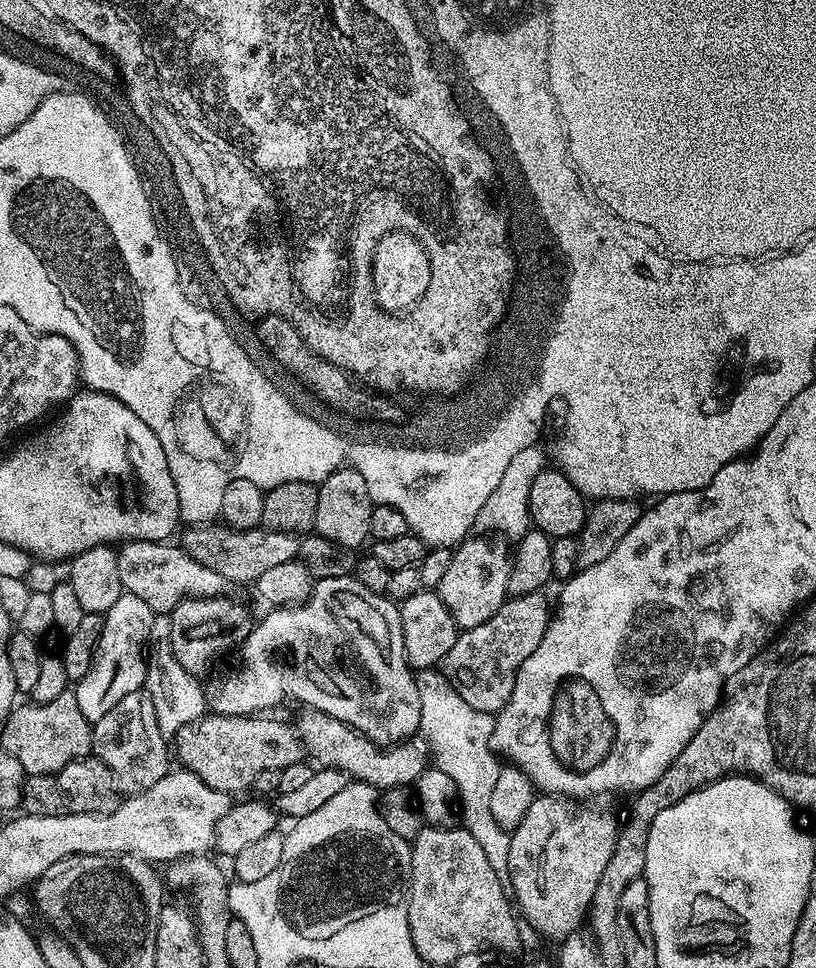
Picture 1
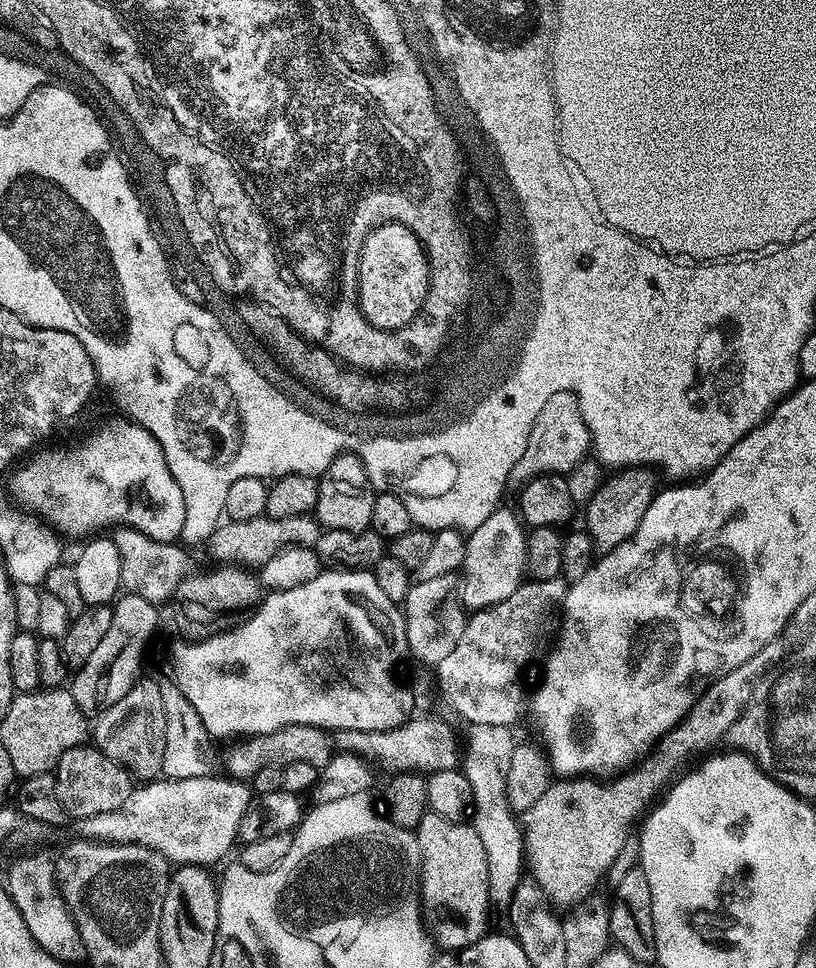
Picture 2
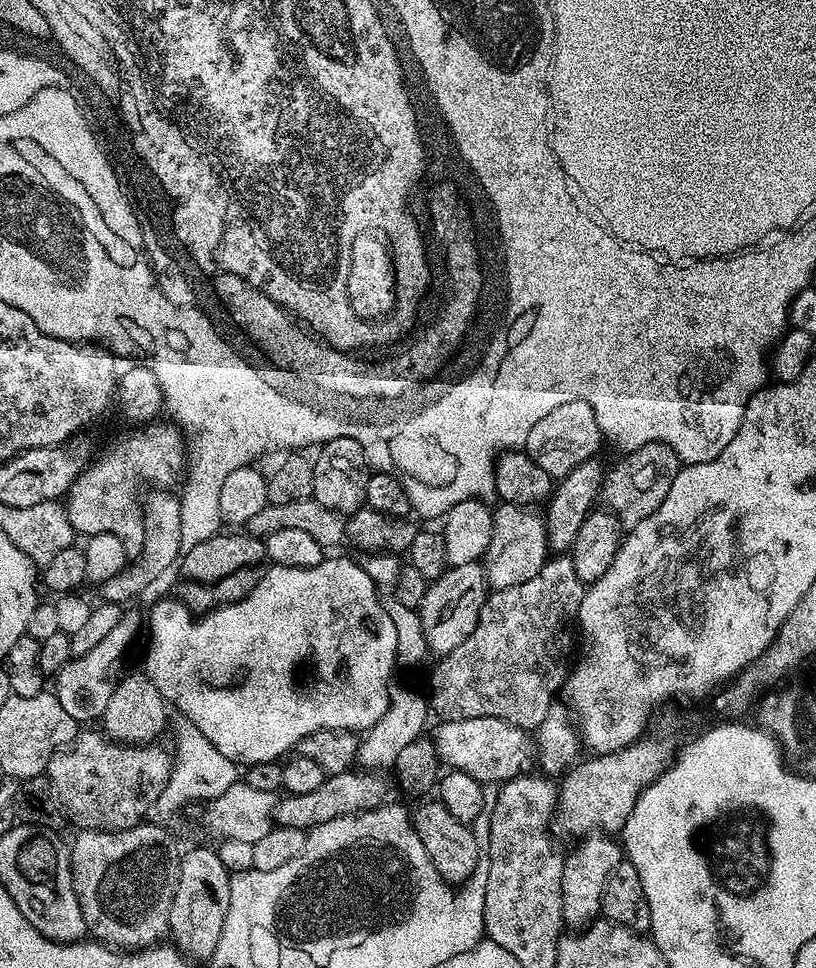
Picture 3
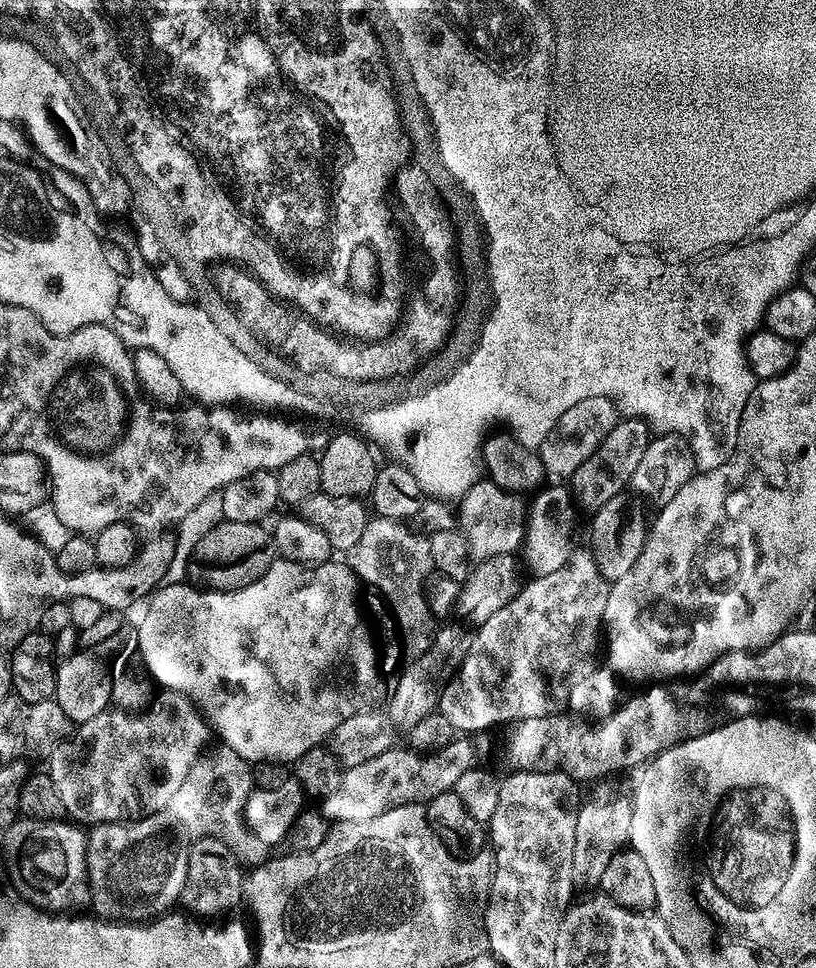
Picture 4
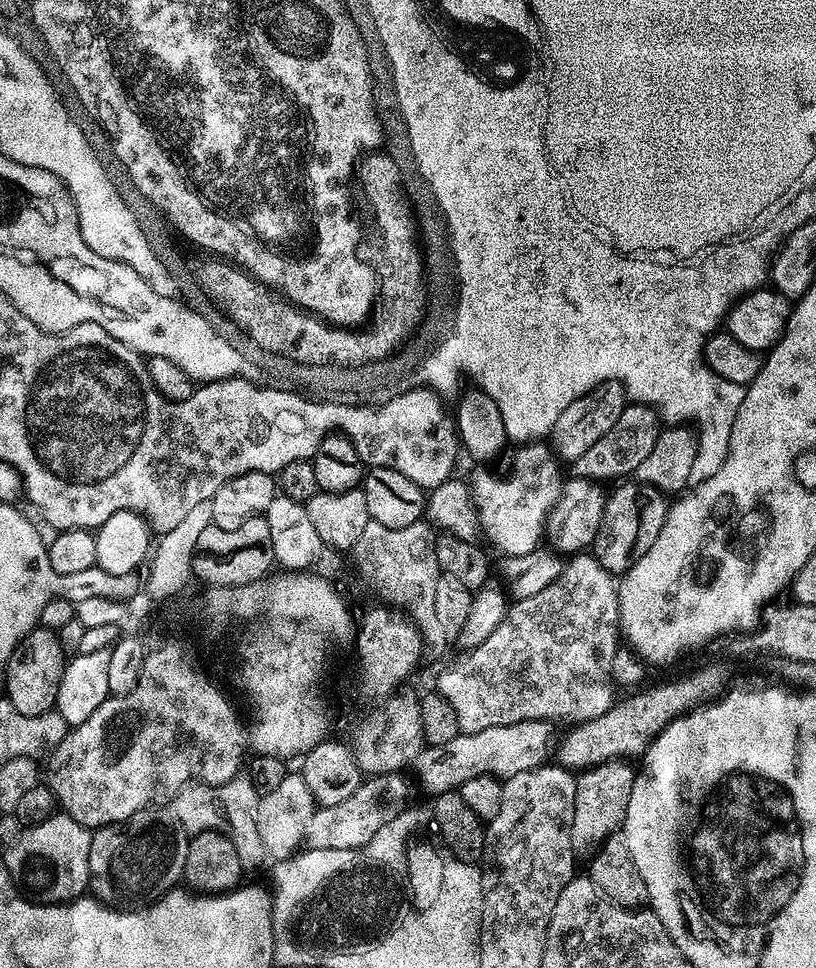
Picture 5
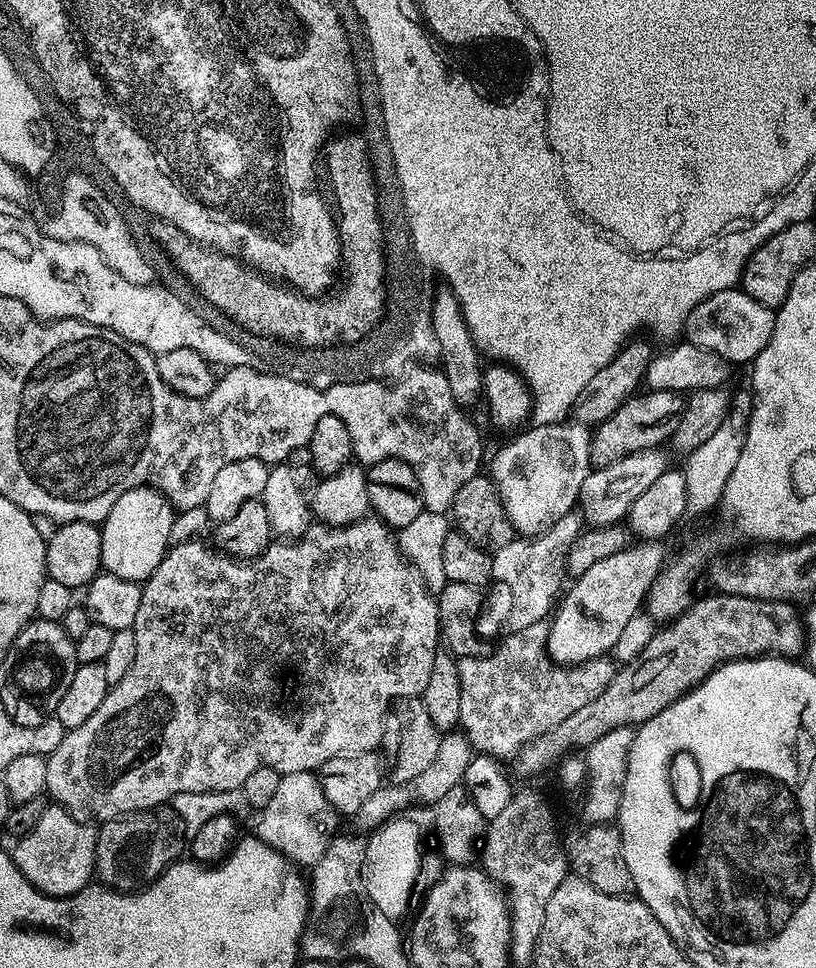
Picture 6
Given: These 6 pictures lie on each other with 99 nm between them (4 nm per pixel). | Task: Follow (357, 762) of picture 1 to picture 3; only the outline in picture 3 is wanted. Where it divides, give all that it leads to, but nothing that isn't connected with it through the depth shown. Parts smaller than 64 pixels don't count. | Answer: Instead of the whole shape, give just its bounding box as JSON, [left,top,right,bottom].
[430,718,530,786]

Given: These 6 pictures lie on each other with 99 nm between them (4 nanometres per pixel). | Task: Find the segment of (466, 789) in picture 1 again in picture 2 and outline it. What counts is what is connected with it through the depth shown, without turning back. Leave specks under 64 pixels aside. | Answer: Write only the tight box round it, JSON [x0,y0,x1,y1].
[462,725,526,912]

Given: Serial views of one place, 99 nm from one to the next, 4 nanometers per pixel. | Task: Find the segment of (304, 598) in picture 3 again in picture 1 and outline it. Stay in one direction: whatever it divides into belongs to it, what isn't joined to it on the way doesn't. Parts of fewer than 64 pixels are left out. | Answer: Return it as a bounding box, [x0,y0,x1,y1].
[206,575,420,746]

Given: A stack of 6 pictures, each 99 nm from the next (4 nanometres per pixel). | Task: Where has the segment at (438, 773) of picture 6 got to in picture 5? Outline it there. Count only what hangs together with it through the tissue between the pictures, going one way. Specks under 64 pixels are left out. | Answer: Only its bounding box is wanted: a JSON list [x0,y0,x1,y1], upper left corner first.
[306,774,412,850]

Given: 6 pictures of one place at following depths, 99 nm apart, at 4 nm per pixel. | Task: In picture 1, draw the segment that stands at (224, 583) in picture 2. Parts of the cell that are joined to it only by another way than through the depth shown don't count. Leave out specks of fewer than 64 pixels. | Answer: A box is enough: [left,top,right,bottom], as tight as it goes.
[170,594,254,674]

